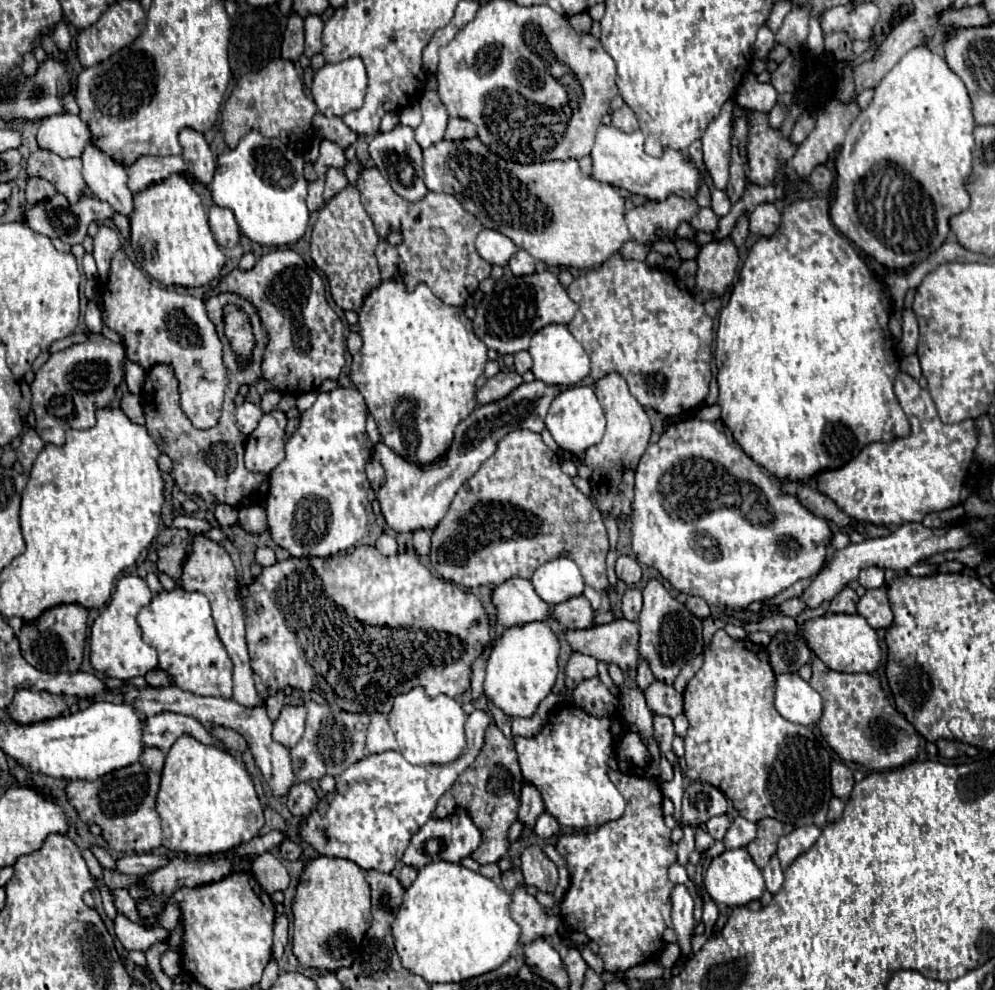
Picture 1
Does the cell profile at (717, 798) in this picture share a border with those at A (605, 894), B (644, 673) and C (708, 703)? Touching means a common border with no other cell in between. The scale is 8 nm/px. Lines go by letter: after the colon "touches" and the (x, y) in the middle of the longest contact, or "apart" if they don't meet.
A: touches (676, 852)
B: apart
C: touches (725, 796)

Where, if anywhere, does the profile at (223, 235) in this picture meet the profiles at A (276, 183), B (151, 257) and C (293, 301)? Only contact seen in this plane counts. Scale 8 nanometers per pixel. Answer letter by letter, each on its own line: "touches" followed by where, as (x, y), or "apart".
A: touches (233, 216)
B: touches (211, 231)
C: apart

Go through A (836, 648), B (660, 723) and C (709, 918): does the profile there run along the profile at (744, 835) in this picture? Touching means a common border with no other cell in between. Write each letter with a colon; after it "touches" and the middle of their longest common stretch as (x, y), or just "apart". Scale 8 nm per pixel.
A: apart
B: apart
C: apart

